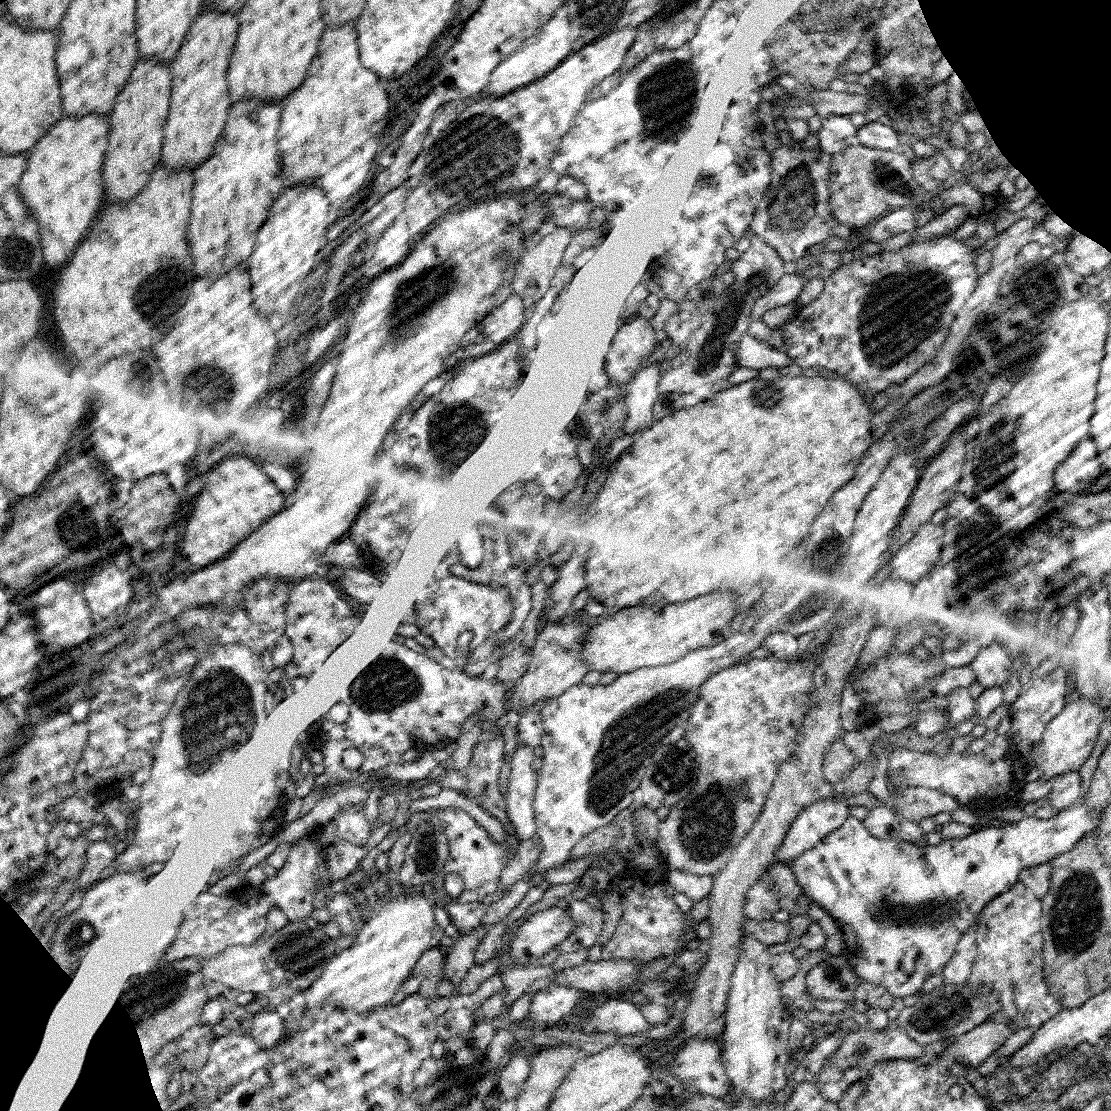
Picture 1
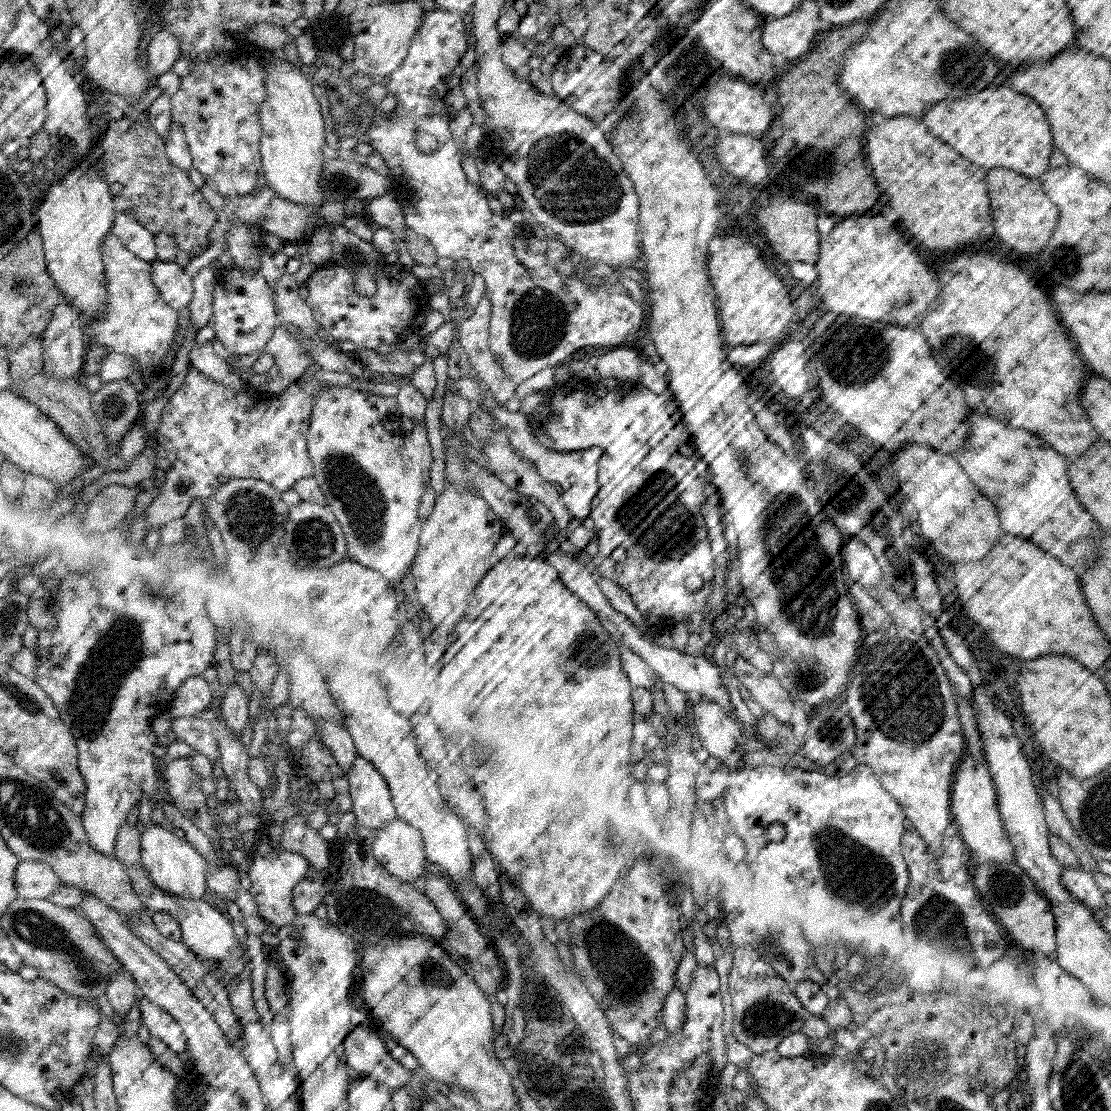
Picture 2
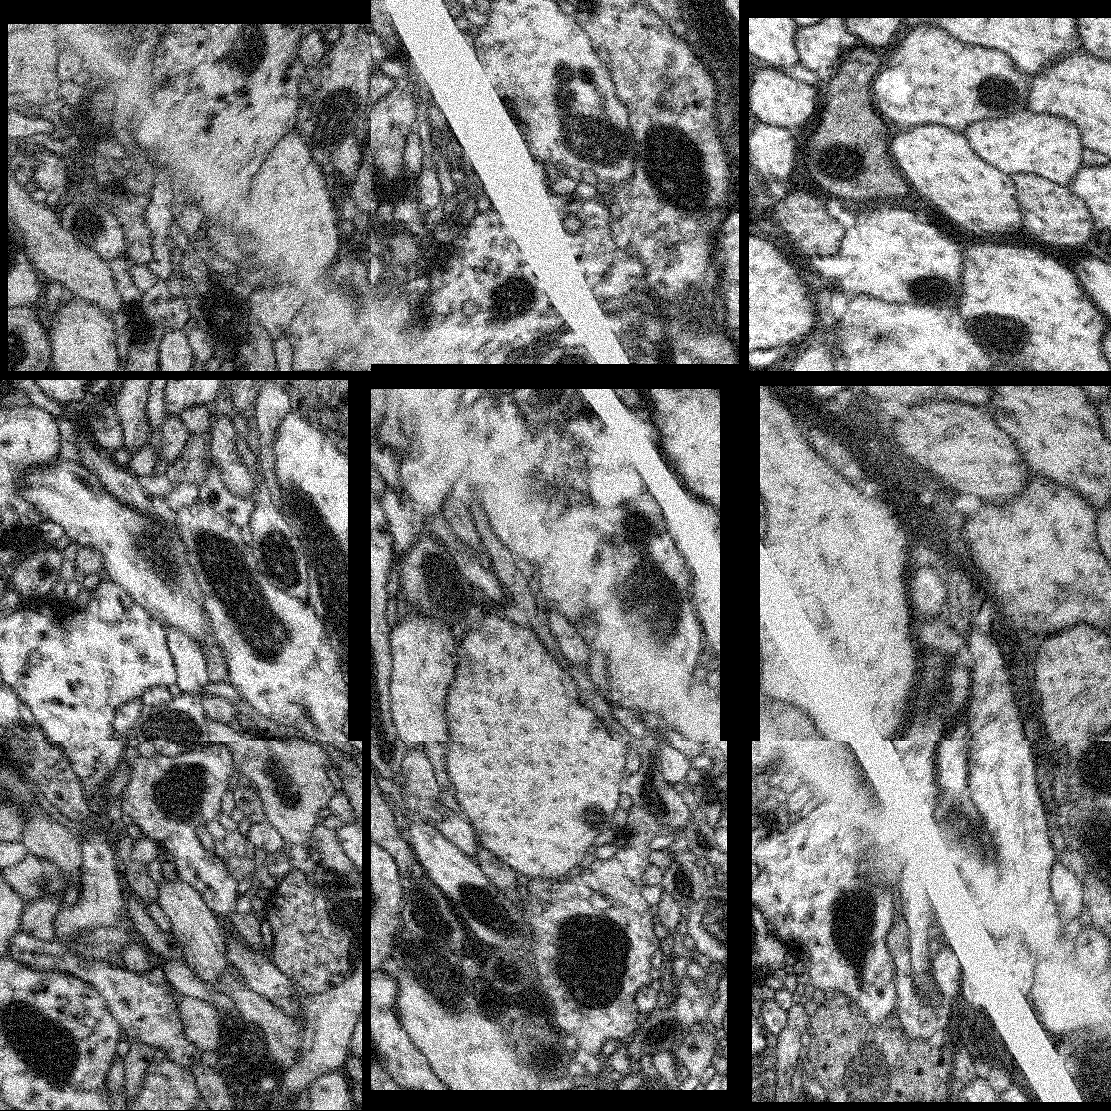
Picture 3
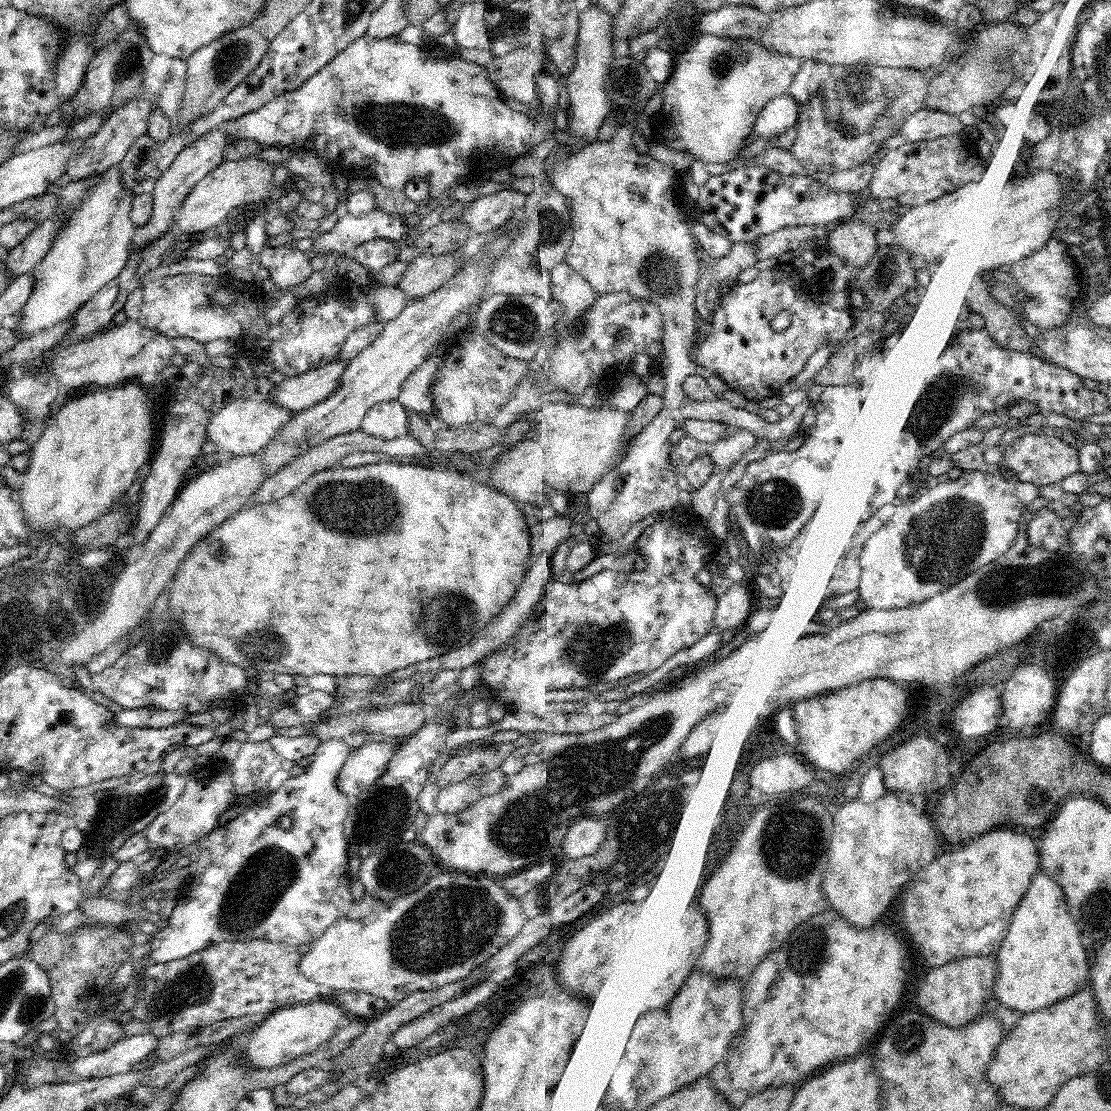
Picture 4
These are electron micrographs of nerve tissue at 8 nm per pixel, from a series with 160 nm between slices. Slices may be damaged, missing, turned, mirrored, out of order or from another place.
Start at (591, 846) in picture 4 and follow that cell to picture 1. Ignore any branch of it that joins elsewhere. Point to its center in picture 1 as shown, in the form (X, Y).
(395, 243)

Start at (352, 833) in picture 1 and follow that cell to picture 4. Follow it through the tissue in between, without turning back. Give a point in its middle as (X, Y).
(940, 393)

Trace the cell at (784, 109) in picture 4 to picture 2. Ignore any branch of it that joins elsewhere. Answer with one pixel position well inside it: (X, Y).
(175, 284)

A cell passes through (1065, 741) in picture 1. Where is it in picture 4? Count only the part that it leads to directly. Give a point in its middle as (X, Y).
(232, 186)

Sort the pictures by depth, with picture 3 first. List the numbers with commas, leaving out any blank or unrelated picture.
3, 1, 2, 4

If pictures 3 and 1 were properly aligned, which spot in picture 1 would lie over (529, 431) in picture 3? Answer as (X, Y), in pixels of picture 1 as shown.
(435, 604)

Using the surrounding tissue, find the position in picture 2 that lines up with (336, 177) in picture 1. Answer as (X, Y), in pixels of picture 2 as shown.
(961, 566)

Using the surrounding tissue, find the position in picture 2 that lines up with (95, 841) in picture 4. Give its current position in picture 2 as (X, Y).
(799, 1023)

